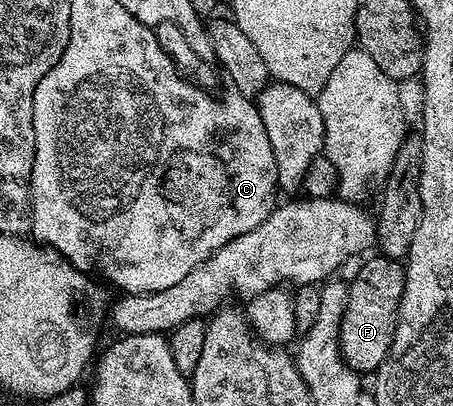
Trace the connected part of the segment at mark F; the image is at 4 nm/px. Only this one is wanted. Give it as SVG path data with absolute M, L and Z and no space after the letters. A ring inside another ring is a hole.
M370 257L363 259L365 262L361 264L356 279L351 279L348 282L348 303L340 329L340 351L342 356L346 360L346 364L361 376L371 375L386 360L386 356L390 352L390 344L394 340L396 322L400 318L400 301L404 295L405 263L395 258Z

